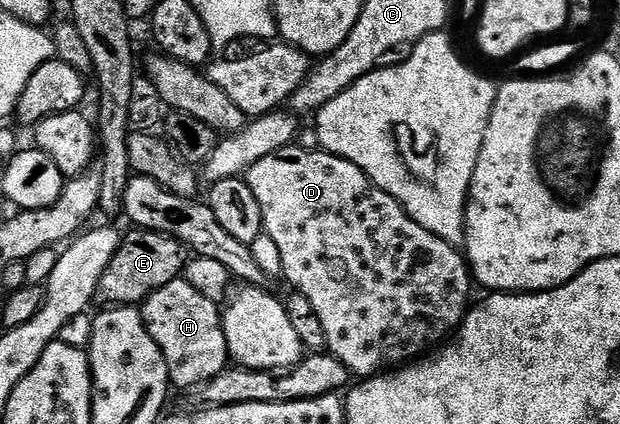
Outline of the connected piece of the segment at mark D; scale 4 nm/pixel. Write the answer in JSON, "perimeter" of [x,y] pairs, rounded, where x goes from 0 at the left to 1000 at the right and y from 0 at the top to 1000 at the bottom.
{"perimeter":[[[482,340],[456,344],[447,363],[432,363],[400,394],[397,427],[403,453],[410,453],[410,472],[416,472],[416,491],[423,500],[424,550],[432,552],[435,566],[442,566],[448,597],[455,604],[455,656],[471,672],[469,682],[476,691],[500,708],[500,726],[506,726],[519,764],[527,833],[537,835],[547,854],[558,858],[563,884],[600,887],[621,868],[644,866],[653,849],[676,847],[685,830],[715,809],[748,757],[748,743],[758,729],[755,700],[760,698],[761,684],[765,686],[765,658],[755,634],[750,601],[737,583],[719,575],[719,566],[700,557],[700,547],[687,547],[687,538],[669,524],[642,481],[642,472],[635,472],[635,462],[616,453],[616,443],[602,439],[600,427],[584,406],[584,396],[577,396],[565,377],[515,349],[489,354]]]}

